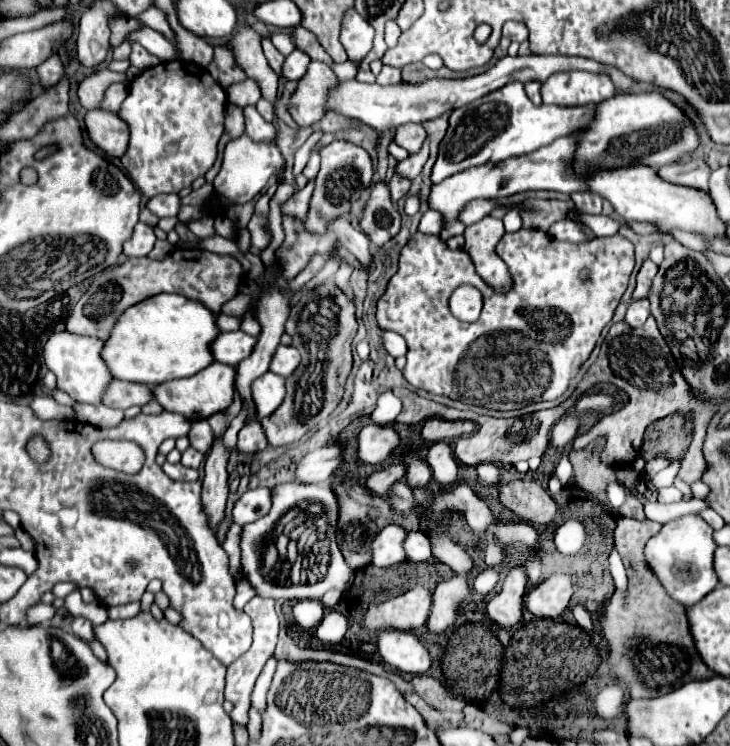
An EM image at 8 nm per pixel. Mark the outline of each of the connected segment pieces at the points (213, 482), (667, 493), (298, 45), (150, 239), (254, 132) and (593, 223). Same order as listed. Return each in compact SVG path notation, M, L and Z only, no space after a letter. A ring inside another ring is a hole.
M215 439L209 455L205 457L205 479L201 505L209 517L209 527L217 531L219 523L225 517L225 505L229 497L229 481L227 481L227 459L229 453L221 445L221 439Z
M670 486L658 491L658 498L665 499L667 503L679 502L683 499L683 494L675 487Z
M295 27L293 29L293 43L295 43L295 49L307 53L311 59L317 59L317 61L323 61L327 65L331 65L333 61L329 59L329 55L325 53L325 49L321 47L321 43L317 41L317 37L305 29L305 27Z
M137 223L131 239L125 241L125 245L123 245L123 253L127 257L145 257L153 249L155 241L157 241L157 237L153 233L153 227L149 227L145 223Z
M247 105L243 109L245 115L245 133L253 139L253 141L271 141L275 139L275 127L273 123L265 121L259 111L255 109L255 105Z
M583 215L583 223L589 225L597 237L611 237L619 229L619 221L605 215Z

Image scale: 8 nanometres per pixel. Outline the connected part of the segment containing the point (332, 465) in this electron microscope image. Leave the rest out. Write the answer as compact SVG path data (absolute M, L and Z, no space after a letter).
M333 443L307 453L297 463L297 481L303 481L303 483L327 481L343 463L343 455L345 455L345 447L341 443Z

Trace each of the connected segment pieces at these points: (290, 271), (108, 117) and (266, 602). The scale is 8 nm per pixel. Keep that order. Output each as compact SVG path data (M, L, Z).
M283 219L285 229L285 243L277 251L279 259L285 267L285 277L295 277L311 259L313 253L329 255L335 249L333 235L311 235L305 227L293 219Z
M93 109L85 117L91 141L111 157L123 157L129 147L129 127L113 111Z
M255 597L251 599L247 605L245 605L245 613L251 617L253 621L253 645L251 649L241 655L235 663L229 665L227 669L227 685L225 685L225 699L229 699L235 709L231 711L231 719L235 725L241 725L241 727L247 727L249 723L249 695L255 687L255 681L257 677L261 675L265 663L269 661L269 657L273 657L273 651L275 651L275 645L277 645L277 635L279 635L279 619L277 619L277 613L273 609L273 599L263 599L263 597Z

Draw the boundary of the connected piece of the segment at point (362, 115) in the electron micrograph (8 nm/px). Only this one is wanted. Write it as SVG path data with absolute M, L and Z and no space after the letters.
M517 55L517 57L505 57L499 59L499 63L495 67L491 67L487 73L477 75L477 77L469 77L469 79L431 79L419 85L409 85L409 83L401 83L397 87L381 87L377 83L367 85L367 83L359 83L357 79L351 81L341 81L337 83L329 95L327 95L327 111L335 111L343 117L349 119L357 119L369 127L373 127L375 131L383 133L383 131L393 131L399 125L405 123L423 123L427 119L437 119L439 115L453 111L457 107L463 107L475 99L481 99L483 95L495 91L497 87L503 87L505 83L517 79L521 83L527 81L545 81L551 73L559 73L559 71L573 71L573 69L581 69L581 71L593 71L593 73L607 73L615 87L627 89L633 85L633 79L629 79L627 75L621 75L619 69L609 67L609 65L601 65L597 61L591 59L581 59L581 57L561 57L561 55Z

